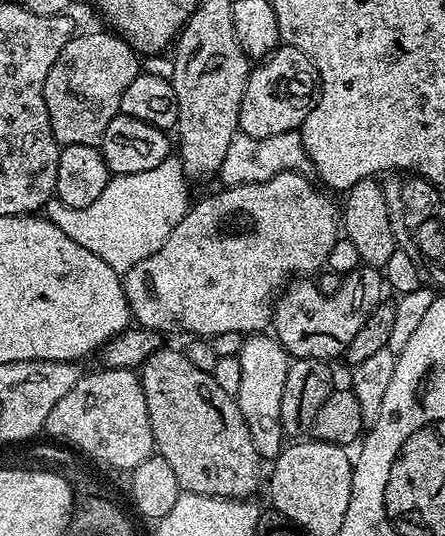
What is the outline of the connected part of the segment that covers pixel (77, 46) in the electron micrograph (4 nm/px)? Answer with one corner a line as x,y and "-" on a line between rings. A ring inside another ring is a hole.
81,34
73,37
59,52
51,72
47,72
47,84
43,84
43,100
47,100
47,112
51,116
51,132
61,146
87,144
97,146
107,124
121,113
123,91
135,76
142,73
142,59
119,34

